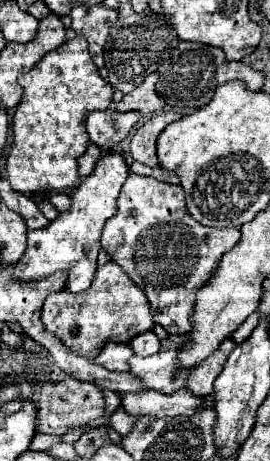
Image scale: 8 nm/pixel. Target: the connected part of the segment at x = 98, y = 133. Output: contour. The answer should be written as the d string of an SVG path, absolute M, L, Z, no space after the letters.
M112 109L92 111L86 119L86 131L92 143L108 151L128 137L132 125L140 121L140 117L142 115L138 111L130 111L130 113L118 113Z

